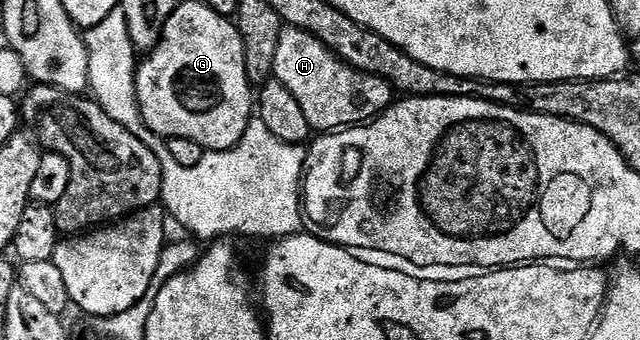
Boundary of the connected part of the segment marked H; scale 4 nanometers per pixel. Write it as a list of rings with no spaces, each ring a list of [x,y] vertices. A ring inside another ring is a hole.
[[[289,25],[279,32],[273,73],[274,81],[293,92],[293,100],[301,104],[301,112],[305,112],[305,120],[309,120],[315,132],[338,132],[364,125],[378,118],[393,102],[392,83],[388,79],[378,73],[355,70],[326,50],[309,32]]]

